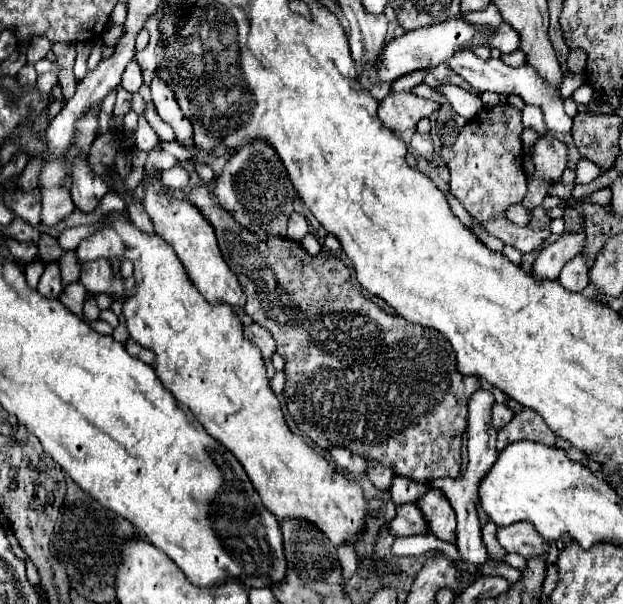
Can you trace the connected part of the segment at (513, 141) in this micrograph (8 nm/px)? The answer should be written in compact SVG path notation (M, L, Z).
M508 106L482 108L476 118L472 118L458 140L450 148L442 148L442 158L450 168L450 190L462 202L462 206L478 218L480 222L502 218L504 210L512 204L522 202L526 194L528 180L522 170L522 114Z

